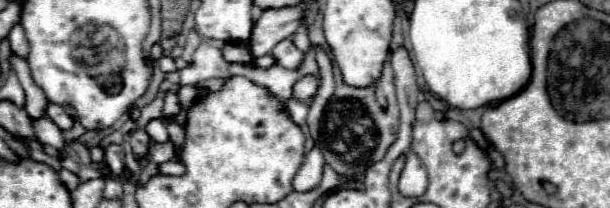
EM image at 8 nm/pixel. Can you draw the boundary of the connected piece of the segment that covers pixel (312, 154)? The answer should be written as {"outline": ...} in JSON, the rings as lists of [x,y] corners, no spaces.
{"outline":[[[316,146],[314,150],[310,150],[304,158],[304,164],[300,166],[298,174],[294,176],[294,182],[292,182],[292,188],[296,192],[308,192],[308,190],[314,190],[320,180],[322,180],[322,166],[324,166],[324,158],[322,158],[322,152],[320,148]]]}

